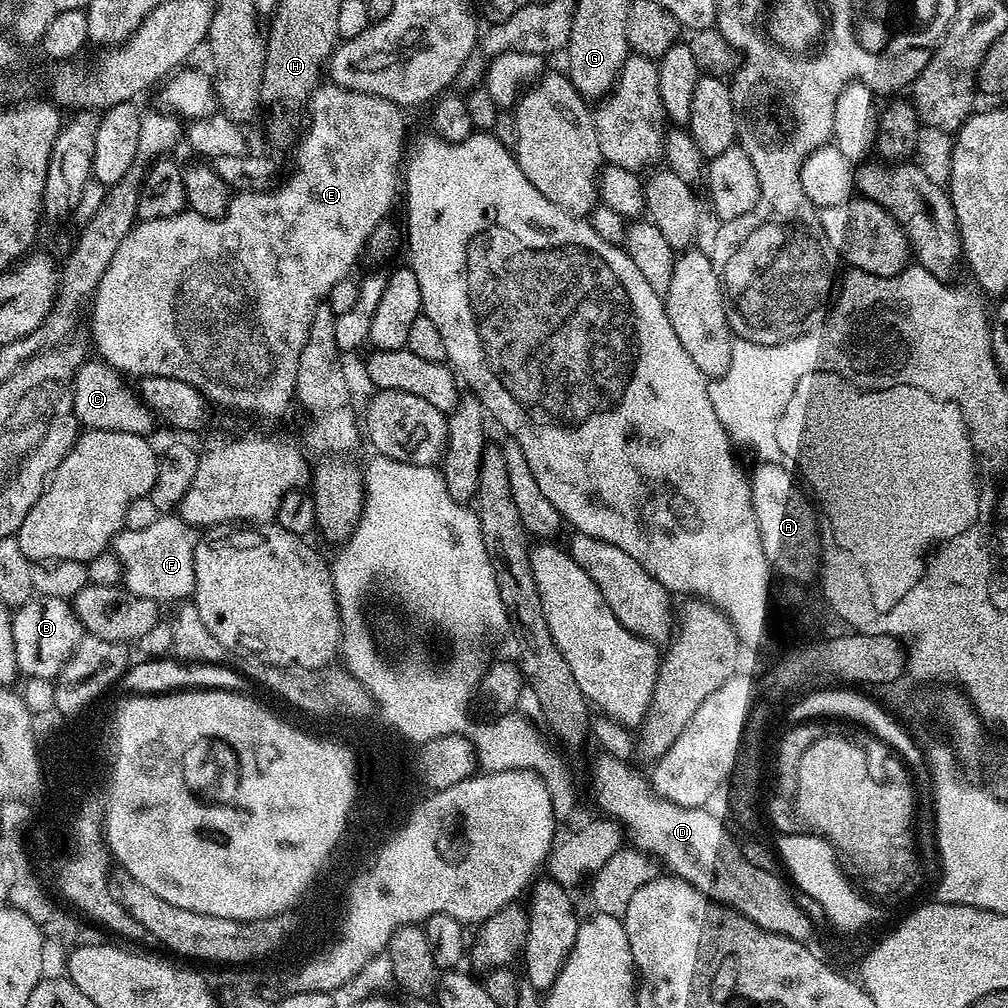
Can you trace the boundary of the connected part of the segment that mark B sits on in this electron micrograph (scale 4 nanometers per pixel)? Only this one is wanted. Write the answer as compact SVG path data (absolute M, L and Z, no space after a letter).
M36 596L12 612L12 633L17 669L25 677L46 678L55 681L66 662L75 654L86 633L78 622L76 611L62 598Z

